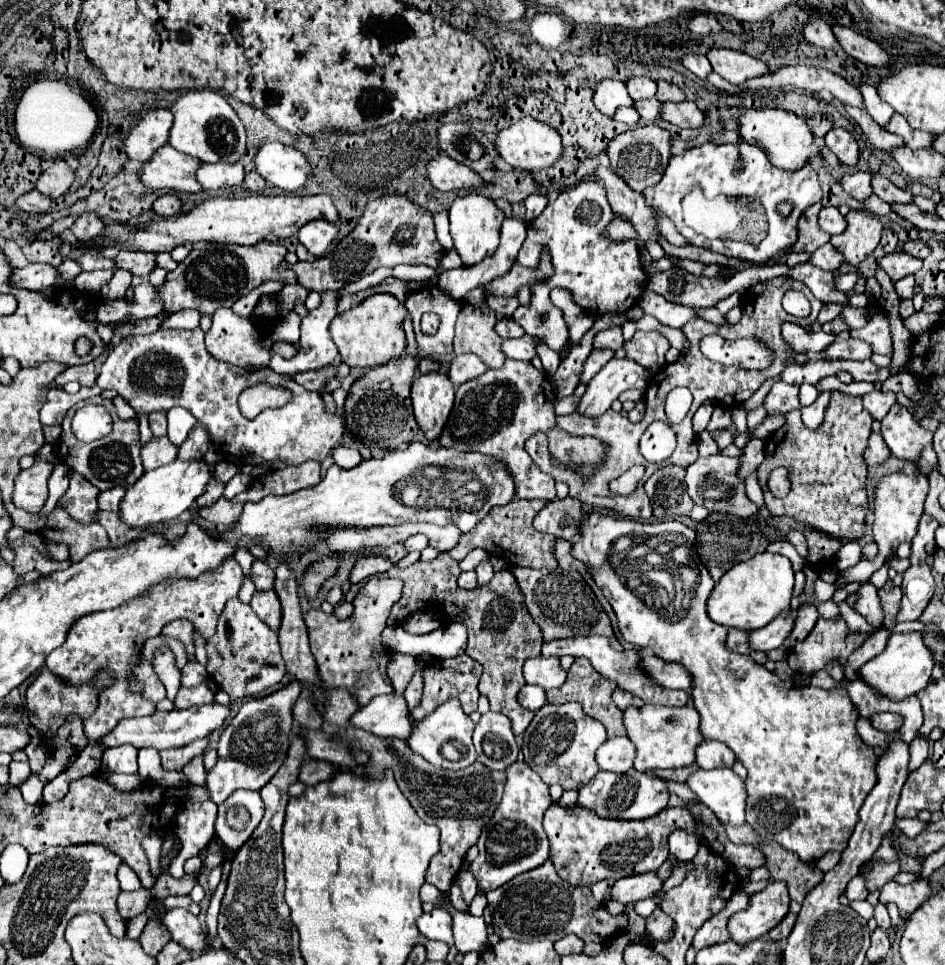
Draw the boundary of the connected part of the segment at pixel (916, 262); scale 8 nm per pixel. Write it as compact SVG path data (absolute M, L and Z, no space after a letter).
M893 251L893 253L887 253L879 265L887 271L887 275L897 281L905 275L911 275L911 273L917 273L921 269L921 259L905 253L905 251Z

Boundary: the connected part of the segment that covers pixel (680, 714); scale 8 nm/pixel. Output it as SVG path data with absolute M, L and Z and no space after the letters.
M689 703L687 707L659 707L659 705L643 705L643 707L627 707L623 711L623 725L627 729L627 737L637 749L635 769L651 771L651 769L671 769L671 767L687 767L695 763L695 747L701 737L699 729L699 713Z

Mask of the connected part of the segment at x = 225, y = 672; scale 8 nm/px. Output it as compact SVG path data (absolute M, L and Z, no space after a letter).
M239 597L225 603L225 609L217 619L217 631L211 639L207 639L205 649L209 679L229 695L231 703L245 697L257 697L261 691L277 685L285 675L277 633L269 629L247 603L241 603Z

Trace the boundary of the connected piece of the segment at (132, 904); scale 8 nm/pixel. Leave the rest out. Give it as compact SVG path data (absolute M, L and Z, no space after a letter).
M147 889L121 893L117 899L117 911L123 919L131 919L133 915L139 915L147 909L147 903L151 901L151 893Z

